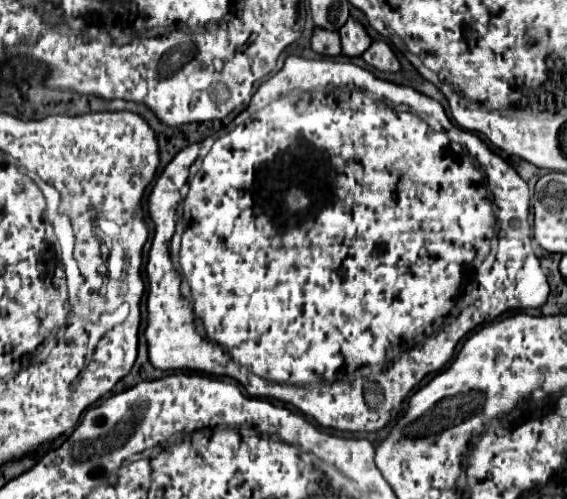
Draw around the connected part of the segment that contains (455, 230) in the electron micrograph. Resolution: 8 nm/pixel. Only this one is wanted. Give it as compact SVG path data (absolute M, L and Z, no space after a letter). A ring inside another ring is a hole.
M287 56L287 60L285 60L285 64L283 64L283 68L273 76L273 78L269 78L267 82L265 82L265 86L253 96L253 100L251 100L251 104L249 104L249 108L245 108L239 116L247 116L247 118L243 118L231 132L223 132L221 130L221 138L217 138L215 142L209 142L209 138L205 138L203 142L197 142L197 144L191 144L191 146L187 146L187 148L183 148L183 150L179 150L175 156L173 156L173 160L163 168L163 172L159 172L157 174L157 178L155 178L155 182L153 182L153 190L151 190L151 194L149 194L149 198L147 198L147 206L149 206L149 218L151 218L151 222L153 222L153 242L151 242L151 250L149 250L149 258L147 258L147 264L145 264L145 274L147 274L147 282L149 282L149 294L147 294L147 326L145 326L145 340L147 340L147 350L149 350L149 362L151 362L151 366L153 368L157 368L157 370L193 370L193 372L201 372L201 374L209 374L209 376L227 376L227 378L233 378L233 380L237 380L247 392L251 390L251 386L253 386L253 394L255 396L273 396L273 398L279 398L279 400L283 400L285 404L291 404L291 406L295 406L299 412L303 412L307 418L313 418L319 426L323 426L323 428L333 428L333 430L339 430L339 432L381 432L389 422L391 422L391 418L403 408L403 402L405 402L405 398L407 398L407 394L427 376L427 374L431 374L431 372L437 372L437 370L441 370L449 360L451 360L451 356L453 356L453 352L455 352L455 346L457 346L457 342L463 338L463 336L467 336L469 334L469 328L477 328L477 326L483 326L485 322L487 324L491 324L495 318L499 318L501 314L505 314L505 312L509 312L509 310L525 310L525 308L539 308L539 306L543 306L545 302L547 302L547 296L549 296L549 284L547 284L547 276L543 274L543 270L541 270L540 260L537 260L537 256L533 252L533 248L531 248L531 228L529 228L529 222L527 222L527 216L529 216L529 188L527 188L527 184L525 184L525 180L515 172L515 168L511 166L511 164L507 164L499 154L495 154L495 152L491 152L489 150L489 146L479 138L479 136L475 136L475 134L469 134L469 132L461 132L463 136L465 136L465 140L459 140L459 142L455 142L455 144L451 144L451 140L449 140L449 136L447 136L447 132L445 130L449 130L449 128L453 128L453 124L451 120L448 118L445 109L438 101L428 97L423 96L421 92L417 92L417 90L413 90L411 86L403 86L403 84L395 84L395 82L389 82L389 80L379 80L373 72L369 72L369 70L365 70L365 68L361 68L361 66L357 66L357 64L353 64L353 62L337 62L337 60L331 60L331 58L317 58L317 60L309 60L309 58L303 58L303 56ZM291 90L301 90L301 92L309 92L311 94L311 98L309 100L305 100L305 94L301 94L301 96L291 96ZM197 158L203 158L203 164L201 164L201 168L199 168L199 172L191 178L191 182L189 182L189 192L187 192L187 196L185 196L185 200L183 200L183 216L185 216L185 220L187 220L187 228L185 228L185 236L181 236L183 240L181 240L181 250L179 250L179 266L181 266L181 276L183 276L183 280L191 286L191 300L193 300L193 308L189 306L189 302L187 300L183 300L181 298L181 292L179 292L179 282L181 282L181 278L179 278L179 274L177 274L177 270L173 268L173 264L171 264L171 260L169 260L169 240L171 240L171 236L173 236L173 232L175 232L175 222L177 222L177 202L179 202L179 198L181 198L181 194L179 194L179 190L181 190L181 186L187 182L187 174L189 174L189 166L197 160ZM247 164L259 164L259 168L255 168L255 166L251 166L251 180L247 178ZM489 190L491 190L491 194L493 194L493 200L495 200L495 204L499 206L499 212L497 212L497 216L495 216L495 210L493 210L493 200L491 200L491 194L489 194ZM495 222L501 222L501 232L499 232L499 244L497 244L497 254L495 254L495 260L493 260L493 264L491 264L491 268L487 270L487 272L483 272L481 274L481 266L483 266L483 262L487 260L487 258L483 258L483 244L491 244L491 240L493 240L493 236L495 236ZM195 316L197 316L197 320L201 320L203 322L203 328L205 328L205 338L203 336L199 336L193 328L195 328ZM253 376L259 376L261 380L259 380L259 384L257 382L251 382L251 378ZM273 386L279 386L279 388L285 388L285 392L283 394L273 394L271 392L271 388Z

